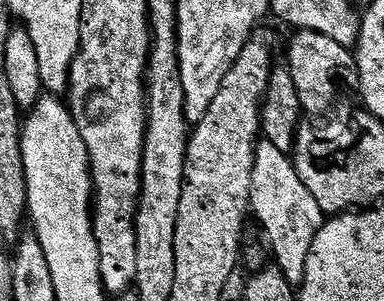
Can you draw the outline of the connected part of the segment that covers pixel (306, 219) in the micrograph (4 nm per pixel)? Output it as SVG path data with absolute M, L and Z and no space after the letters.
M265 140L259 141L254 148L248 206L252 214L258 217L258 222L270 241L270 250L274 253L273 265L277 266L289 282L301 282L308 248L324 221L324 215L312 192L308 192L300 180L291 155Z

